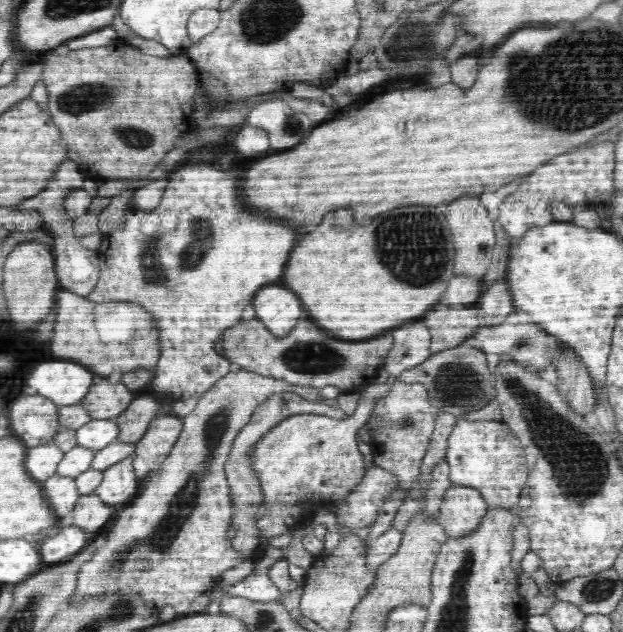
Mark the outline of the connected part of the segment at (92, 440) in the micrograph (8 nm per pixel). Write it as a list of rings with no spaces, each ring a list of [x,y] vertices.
[[[114,419],[94,420],[76,430],[78,446],[100,450],[116,441],[118,425]]]

